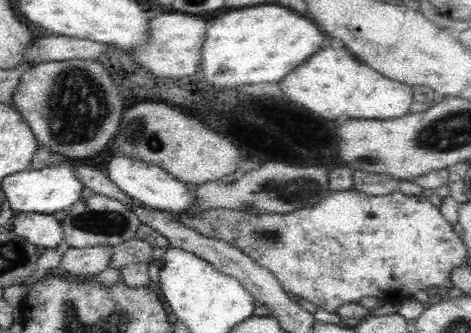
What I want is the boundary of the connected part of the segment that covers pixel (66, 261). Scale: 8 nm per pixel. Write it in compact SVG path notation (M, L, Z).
M111 246L69 247L61 256L58 267L67 274L75 274L79 277L94 276L107 268L111 253Z

